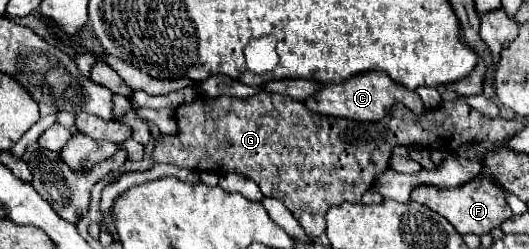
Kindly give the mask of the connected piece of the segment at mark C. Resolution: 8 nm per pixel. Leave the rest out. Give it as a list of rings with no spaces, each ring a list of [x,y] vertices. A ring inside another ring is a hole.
[[[365,72],[359,76],[353,76],[345,82],[339,84],[327,84],[323,86],[321,94],[315,94],[313,98],[305,100],[305,104],[319,114],[325,116],[337,116],[337,118],[349,118],[349,120],[359,120],[359,122],[377,122],[383,118],[385,112],[393,108],[395,102],[405,104],[413,114],[423,114],[425,106],[417,92],[411,92],[403,86],[397,86],[385,72]]]

